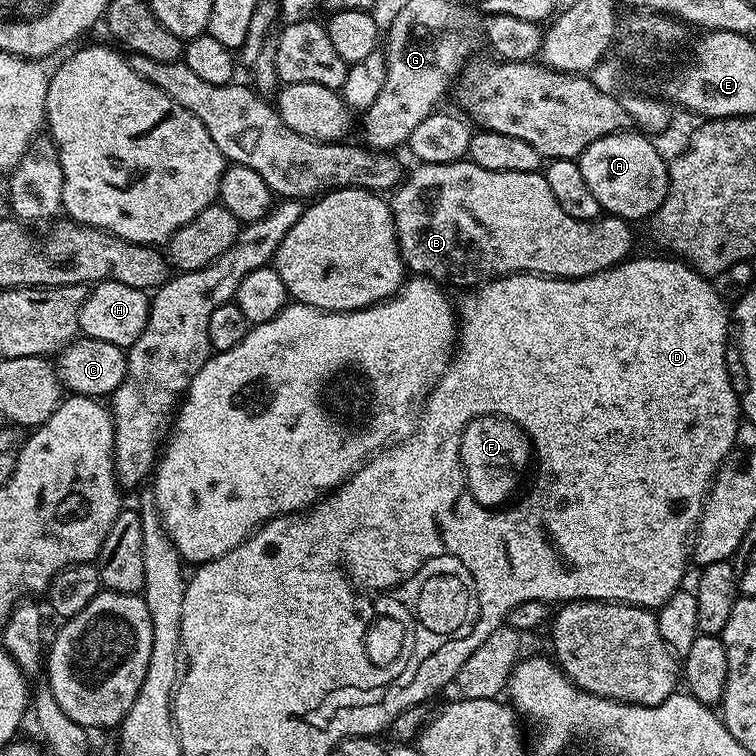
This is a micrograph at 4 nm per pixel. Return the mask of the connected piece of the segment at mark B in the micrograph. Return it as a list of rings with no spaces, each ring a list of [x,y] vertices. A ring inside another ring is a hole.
[[[465,158],[449,164],[421,164],[415,165],[412,173],[405,175],[396,185],[390,196],[390,207],[394,226],[396,227],[396,241],[400,247],[400,256],[404,259],[404,267],[409,273],[426,276],[435,280],[441,286],[457,284],[460,290],[471,290],[487,281],[499,280],[502,276],[515,276],[517,274],[539,274],[551,276],[562,280],[577,280],[583,276],[589,276],[595,272],[601,272],[604,268],[612,268],[615,264],[629,259],[632,252],[632,228],[629,221],[620,216],[601,214],[595,220],[575,220],[558,206],[554,194],[550,191],[550,182],[546,182],[543,171],[539,172],[499,172],[498,170],[482,170],[482,166],[472,163]]]

